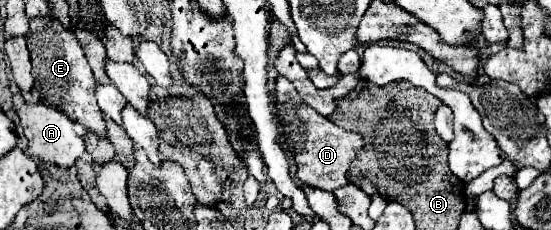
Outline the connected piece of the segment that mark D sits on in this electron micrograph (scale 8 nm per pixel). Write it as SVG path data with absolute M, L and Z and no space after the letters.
M281 75L277 77L275 97L277 97L277 111L285 131L285 139L287 139L289 151L293 153L293 161L297 163L299 181L303 185L311 185L323 191L335 191L337 187L347 185L349 163L351 159L357 157L357 151L361 151L363 147L361 135L345 131L335 123L331 123L327 117L317 115L317 111L305 105L305 101L301 99L293 83Z

